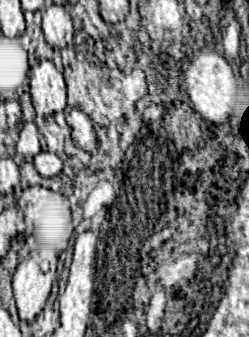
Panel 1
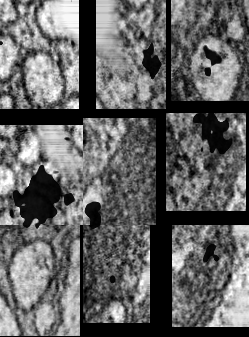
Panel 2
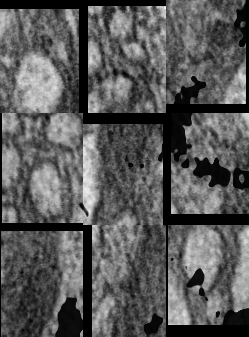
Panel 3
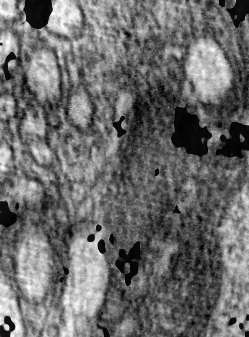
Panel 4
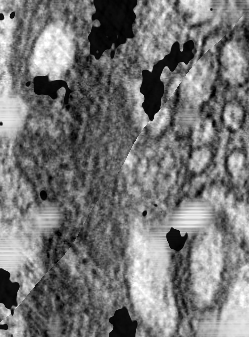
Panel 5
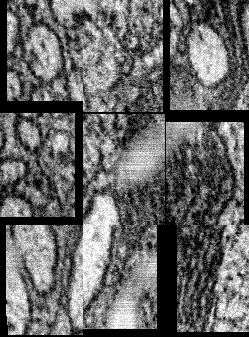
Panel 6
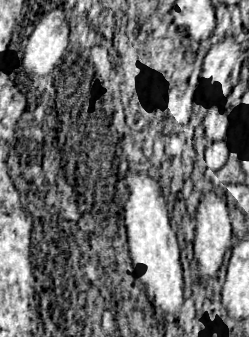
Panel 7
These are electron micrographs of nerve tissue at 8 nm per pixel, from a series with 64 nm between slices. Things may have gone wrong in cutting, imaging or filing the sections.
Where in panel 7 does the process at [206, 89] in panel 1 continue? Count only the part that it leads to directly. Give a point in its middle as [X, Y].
[45, 48]

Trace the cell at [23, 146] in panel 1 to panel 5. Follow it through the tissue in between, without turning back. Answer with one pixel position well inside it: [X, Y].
[202, 133]

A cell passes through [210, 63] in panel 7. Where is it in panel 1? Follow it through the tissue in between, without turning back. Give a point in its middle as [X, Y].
[48, 86]

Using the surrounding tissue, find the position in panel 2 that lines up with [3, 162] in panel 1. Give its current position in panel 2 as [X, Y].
[1, 171]

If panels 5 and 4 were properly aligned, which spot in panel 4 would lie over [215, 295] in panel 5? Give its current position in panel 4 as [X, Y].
[22, 284]

